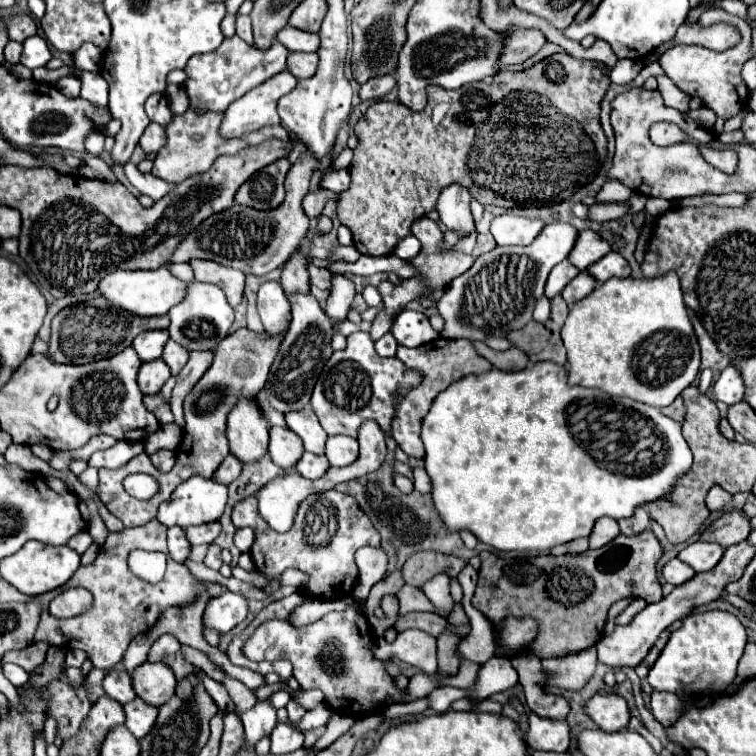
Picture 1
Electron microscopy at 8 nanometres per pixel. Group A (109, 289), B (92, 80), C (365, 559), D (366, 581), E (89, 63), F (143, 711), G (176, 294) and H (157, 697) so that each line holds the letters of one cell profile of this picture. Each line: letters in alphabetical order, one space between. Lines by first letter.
A G
B
C D
E
F
H

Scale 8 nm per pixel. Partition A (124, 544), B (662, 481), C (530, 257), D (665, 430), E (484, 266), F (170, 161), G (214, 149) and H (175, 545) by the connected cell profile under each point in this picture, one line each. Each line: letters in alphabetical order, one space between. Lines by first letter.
A
B D
C E
F G
H

